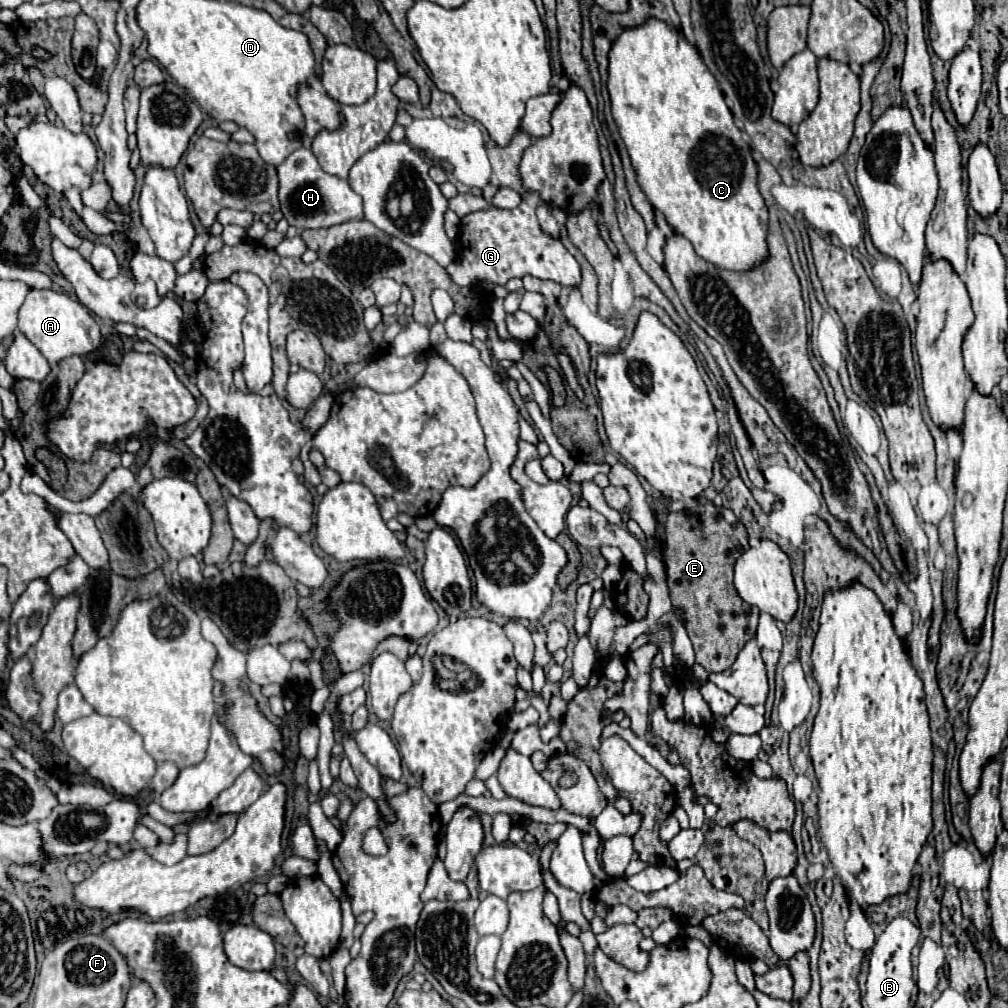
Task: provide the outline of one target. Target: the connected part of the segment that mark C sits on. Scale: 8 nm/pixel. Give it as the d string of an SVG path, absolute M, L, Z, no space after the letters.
M656 18L626 30L610 50L608 92L612 118L632 158L636 180L650 204L664 214L674 232L686 236L694 252L720 270L746 272L762 264L768 252L768 208L758 192L758 166L724 102L718 82L688 40Z

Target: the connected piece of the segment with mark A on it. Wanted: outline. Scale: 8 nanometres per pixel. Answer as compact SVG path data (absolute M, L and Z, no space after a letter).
M30 290L20 312L18 312L18 330L44 354L50 364L56 364L68 356L82 356L100 346L102 334L100 328L78 300L72 300L68 294L56 290Z

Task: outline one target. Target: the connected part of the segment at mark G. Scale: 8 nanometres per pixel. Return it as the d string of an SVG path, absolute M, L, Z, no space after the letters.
M526 200L512 210L490 206L488 210L466 214L462 218L462 232L456 240L456 260L446 270L458 286L470 286L484 280L506 286L510 278L524 276L554 280L562 286L578 286L582 282L580 264L576 258L560 240L546 236L546 232L538 228L536 208Z

